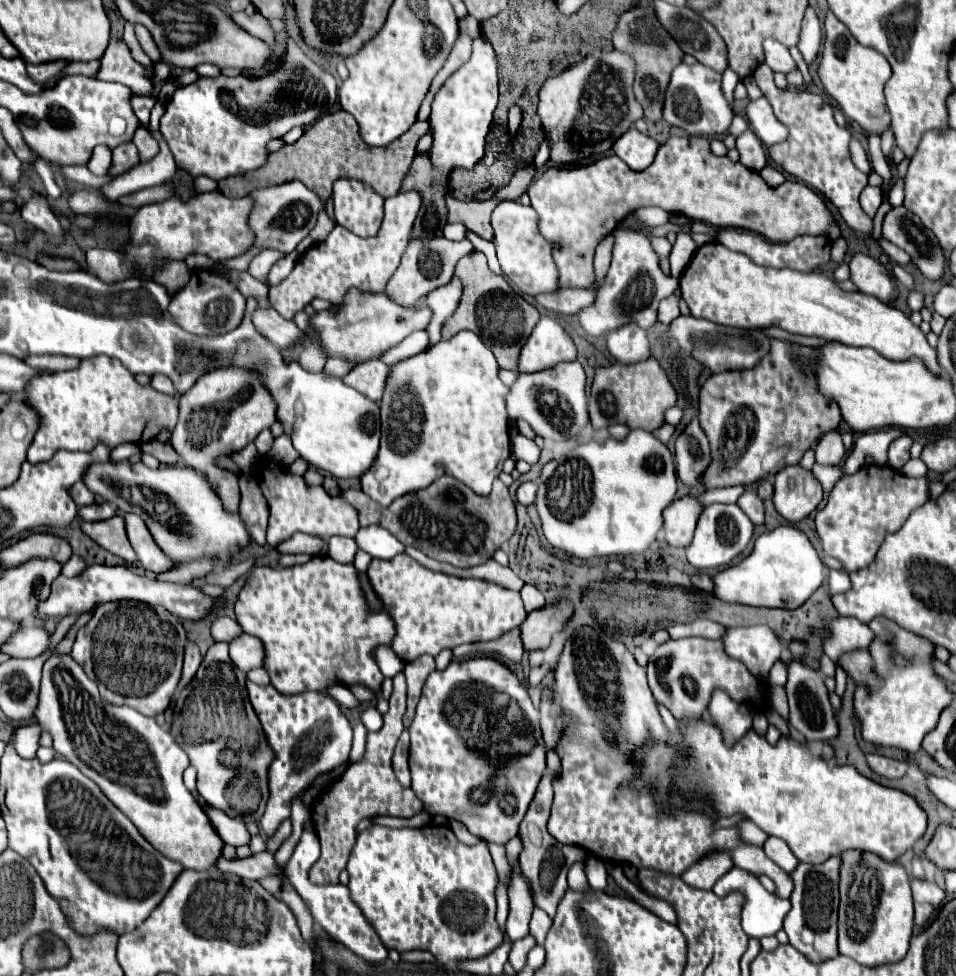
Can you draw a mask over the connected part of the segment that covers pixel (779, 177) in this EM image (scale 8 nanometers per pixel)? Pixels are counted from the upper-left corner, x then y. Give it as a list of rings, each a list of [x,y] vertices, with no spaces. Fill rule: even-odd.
[[[766,166],[764,168],[764,176],[762,176],[770,186],[780,186],[784,180],[786,180],[786,176],[780,172],[780,170],[776,170],[776,168],[772,168],[772,166]]]

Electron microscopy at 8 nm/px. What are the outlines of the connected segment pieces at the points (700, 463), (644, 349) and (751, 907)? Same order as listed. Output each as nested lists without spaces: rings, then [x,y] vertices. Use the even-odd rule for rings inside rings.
[[[692,418],[676,438],[674,458],[676,458],[678,478],[686,486],[696,486],[698,476],[702,474],[704,466],[708,466],[708,458],[710,458],[710,446],[706,434],[702,432],[696,418]]]
[[[634,322],[606,334],[608,350],[613,359],[622,364],[636,364],[650,358],[650,342],[644,328],[636,326]],[[626,328],[626,332],[624,332]],[[628,330],[632,330],[628,334]]]
[[[732,868],[732,870],[730,870],[728,874],[724,874],[724,876],[714,884],[714,888],[712,888],[712,892],[714,892],[716,896],[726,896],[726,894],[730,894],[730,892],[734,892],[734,890],[740,890],[740,892],[746,896],[746,906],[743,906],[741,926],[748,936],[752,936],[752,938],[764,938],[764,936],[774,936],[778,930],[782,930],[784,916],[786,916],[788,910],[790,910],[788,900],[778,898],[776,894],[766,892],[766,890],[760,886],[760,882],[758,882],[758,878],[756,878],[754,874],[750,874],[750,872],[746,872],[746,870],[740,870],[740,868]]]

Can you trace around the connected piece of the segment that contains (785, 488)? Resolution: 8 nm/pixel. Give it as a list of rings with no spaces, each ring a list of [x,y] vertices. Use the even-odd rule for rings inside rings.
[[[786,466],[774,476],[772,502],[776,510],[792,524],[804,520],[822,500],[822,486],[810,470]]]

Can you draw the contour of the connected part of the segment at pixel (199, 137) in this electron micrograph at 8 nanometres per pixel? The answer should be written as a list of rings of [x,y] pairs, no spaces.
[[[288,38],[282,64],[260,78],[198,78],[194,84],[178,88],[160,120],[160,132],[180,168],[192,176],[206,174],[222,180],[262,166],[270,140],[282,138],[294,126],[314,124],[334,106],[336,96],[336,80],[304,54],[296,40]]]

